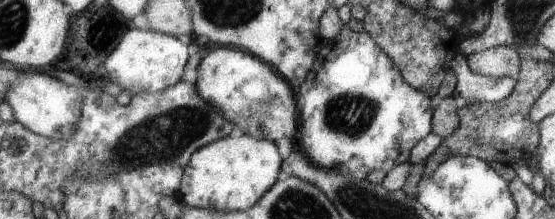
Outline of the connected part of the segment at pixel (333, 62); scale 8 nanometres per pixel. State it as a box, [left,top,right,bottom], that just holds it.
[295,25,435,180]

